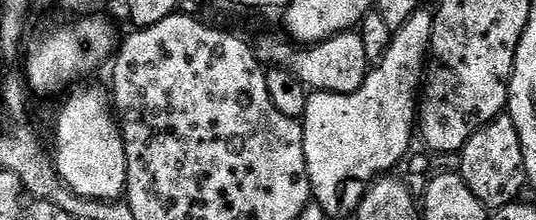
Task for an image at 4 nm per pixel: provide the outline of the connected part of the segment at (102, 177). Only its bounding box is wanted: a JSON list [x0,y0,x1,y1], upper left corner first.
[51,85,127,201]

